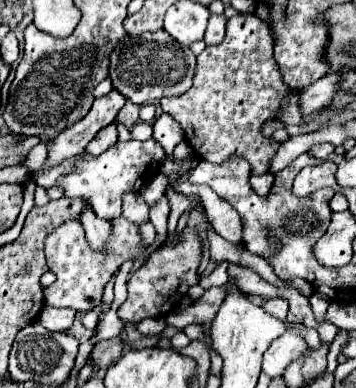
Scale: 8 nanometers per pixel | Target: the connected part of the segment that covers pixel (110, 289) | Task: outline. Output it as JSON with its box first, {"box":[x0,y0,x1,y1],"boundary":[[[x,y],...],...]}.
{"box":[97,273,118,327],"boundary":[[[115,273],[112,276],[112,278],[109,280],[109,282],[107,283],[107,285],[104,289],[104,293],[103,293],[103,297],[102,297],[102,304],[104,305],[104,308],[99,316],[97,327],[99,326],[104,314],[106,312],[108,312],[111,308],[111,304],[114,299],[114,283],[115,283],[115,279],[117,277],[117,274],[118,273]]]}

